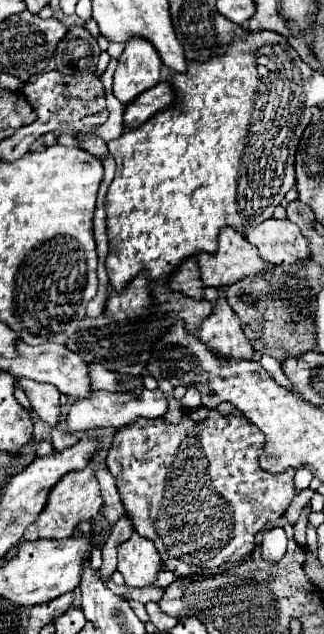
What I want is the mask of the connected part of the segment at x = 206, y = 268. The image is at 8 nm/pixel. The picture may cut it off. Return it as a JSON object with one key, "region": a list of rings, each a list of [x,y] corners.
{"region":[[[225,228],[219,234],[219,250],[217,254],[199,254],[197,262],[201,266],[201,278],[205,286],[213,286],[213,288],[227,288],[247,276],[259,276],[265,274],[273,268],[273,264],[265,262],[259,252],[255,250],[255,246],[251,246],[245,238],[241,238],[235,230]]]}

